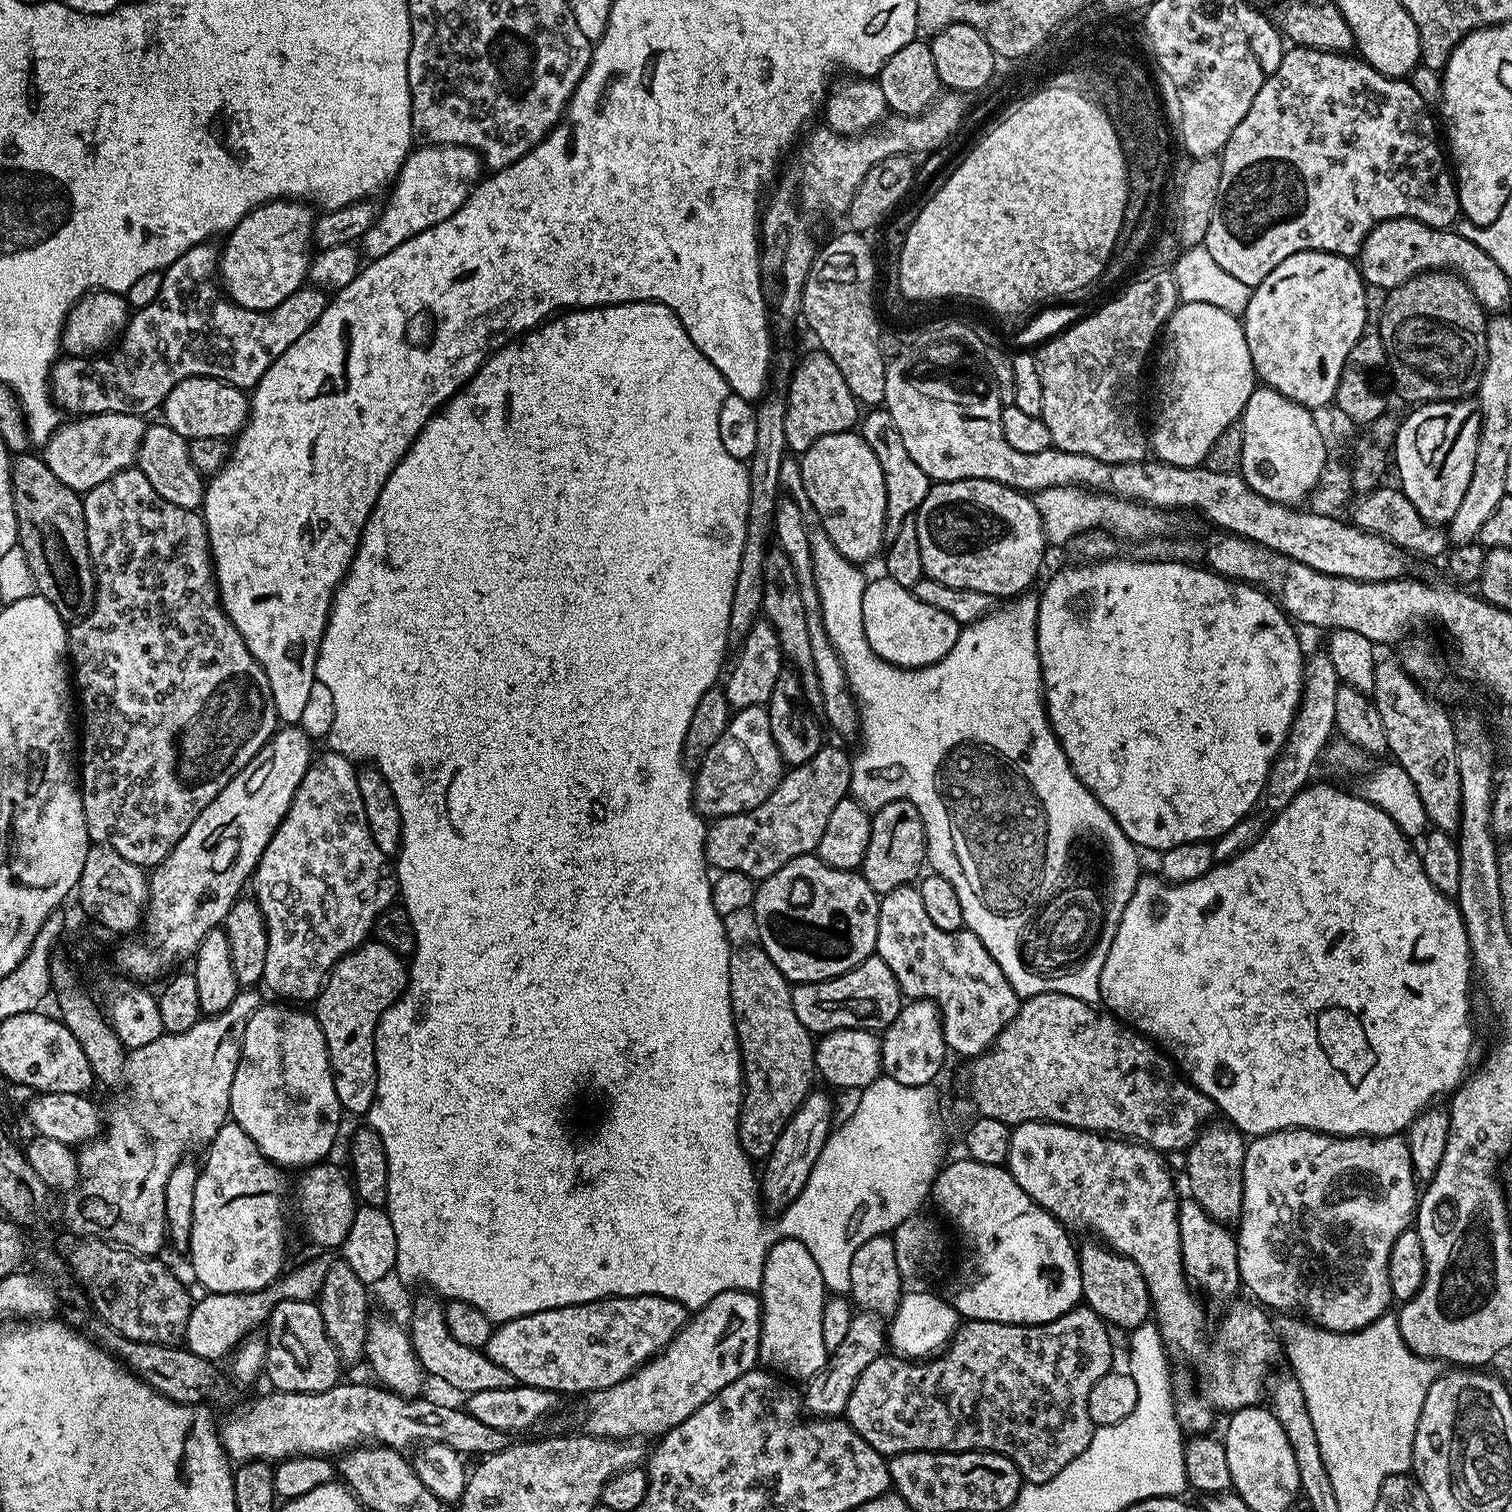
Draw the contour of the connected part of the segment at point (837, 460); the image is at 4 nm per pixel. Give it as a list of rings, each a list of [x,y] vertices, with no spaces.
[[[855,431],[839,432],[838,434],[826,434],[826,438],[818,438],[818,442],[814,442],[814,446],[810,446],[799,457],[801,468],[802,485],[805,486],[806,495],[810,500],[810,506],[816,511],[816,516],[819,520],[819,527],[830,538],[830,542],[834,542],[834,546],[841,552],[847,560],[853,564],[861,566],[867,565],[867,560],[872,560],[881,555],[882,549],[886,544],[884,535],[884,519],[886,519],[886,482],[882,478],[882,466],[878,466],[878,458],[874,454],[874,450],[870,450],[870,446],[866,446],[866,442]]]

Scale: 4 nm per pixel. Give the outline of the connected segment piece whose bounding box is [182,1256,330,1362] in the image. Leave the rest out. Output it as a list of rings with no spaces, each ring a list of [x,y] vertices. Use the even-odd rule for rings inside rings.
[[[320,1256],[317,1260],[308,1260],[301,1268],[296,1268],[293,1272],[285,1271],[283,1275],[277,1278],[267,1288],[258,1290],[257,1292],[243,1292],[242,1294],[218,1294],[217,1292],[209,1292],[201,1295],[201,1300],[197,1299],[193,1303],[190,1310],[190,1318],[186,1322],[186,1330],[182,1337],[183,1347],[189,1348],[194,1354],[198,1354],[198,1358],[206,1358],[213,1362],[220,1362],[220,1359],[227,1357],[235,1352],[236,1348],[243,1340],[248,1339],[257,1331],[259,1326],[267,1325],[268,1316],[274,1310],[274,1306],[278,1306],[278,1302],[283,1300],[311,1300],[315,1301],[319,1297],[322,1290],[322,1282],[326,1282],[326,1270],[328,1269],[329,1257]]]

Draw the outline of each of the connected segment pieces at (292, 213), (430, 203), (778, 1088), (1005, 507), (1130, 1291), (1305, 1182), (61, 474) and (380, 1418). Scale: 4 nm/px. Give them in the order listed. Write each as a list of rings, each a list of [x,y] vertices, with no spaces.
[[[269,200],[267,204],[258,206],[250,214],[246,214],[236,223],[235,228],[227,233],[228,240],[222,244],[218,276],[222,287],[232,303],[249,308],[255,312],[265,312],[278,307],[290,294],[305,287],[308,280],[308,265],[314,255],[312,228],[314,212],[307,203],[298,200]]]
[[[424,144],[413,147],[391,187],[392,197],[388,205],[379,209],[374,226],[366,230],[362,241],[363,255],[369,261],[377,260],[382,258],[382,254],[390,254],[394,246],[402,246],[402,242],[422,234],[422,230],[438,226],[438,222],[446,222],[450,214],[462,207],[468,193],[481,179],[480,168],[480,156],[466,146]]]
[[[751,942],[745,948],[732,948],[730,958],[730,1002],[732,1003],[732,1016],[736,1019],[736,1040],[740,1043],[740,1063],[744,1087],[740,1101],[740,1145],[746,1154],[753,1158],[766,1158],[778,1142],[778,1134],[782,1134],[784,1124],[802,1106],[802,1102],[813,1091],[812,1076],[817,1075],[816,1050],[813,1033],[798,1022],[798,1014],[794,1014],[792,1001],[793,985],[770,962],[766,950],[759,943]]]
[[[970,478],[969,480],[942,480],[933,483],[929,487],[926,498],[922,502],[920,509],[916,511],[916,525],[918,526],[918,547],[922,549],[922,566],[927,579],[937,580],[946,586],[954,586],[962,590],[978,590],[982,594],[993,598],[1015,598],[1031,589],[1032,583],[1036,580],[1036,575],[1040,572],[1040,567],[1044,564],[1044,548],[1046,549],[1046,537],[1042,518],[1038,514],[1038,506],[1031,495],[1025,494],[1019,488],[1011,488],[1005,484],[999,484],[993,480],[983,480],[982,478]]]
[[[1103,1243],[1080,1244],[1080,1277],[1082,1290],[1080,1291],[1083,1303],[1093,1308],[1100,1315],[1101,1320],[1113,1329],[1125,1328],[1131,1330],[1142,1324],[1149,1323],[1153,1315],[1152,1299],[1146,1286],[1146,1278],[1142,1278],[1142,1270],[1130,1262],[1122,1254],[1113,1252]]]
[[[1287,1128],[1281,1132],[1255,1137],[1244,1149],[1244,1167],[1244,1189],[1238,1221],[1240,1227],[1240,1232],[1238,1228],[1238,1270],[1241,1285],[1245,1289],[1249,1288],[1257,1296],[1253,1297],[1265,1309],[1275,1310],[1277,1313],[1291,1313],[1295,1310],[1307,1317],[1311,1323],[1334,1332],[1360,1331],[1389,1311],[1393,1303],[1388,1277],[1390,1250],[1398,1234],[1413,1227],[1418,1203],[1418,1188],[1416,1192],[1418,1181],[1412,1170],[1408,1142],[1403,1135],[1331,1136],[1325,1132],[1315,1132],[1305,1128]]]
[[[84,414],[70,424],[63,423],[43,445],[42,457],[62,483],[81,494],[90,491],[98,482],[106,482],[123,468],[137,463],[139,446],[144,438],[146,420],[134,414]]]
[[[337,1382],[334,1387],[325,1392],[278,1392],[269,1391],[269,1396],[260,1396],[257,1400],[252,1400],[249,1404],[244,1404],[241,1408],[236,1408],[228,1417],[225,1418],[224,1424],[219,1425],[220,1445],[224,1447],[224,1453],[227,1454],[229,1461],[247,1462],[250,1460],[267,1460],[269,1462],[279,1462],[281,1460],[290,1459],[293,1456],[323,1456],[329,1458],[339,1457],[348,1451],[349,1448],[358,1448],[364,1446],[383,1446],[385,1448],[394,1448],[397,1450],[408,1450],[413,1446],[419,1445],[421,1442],[429,1444],[445,1444],[450,1446],[456,1452],[461,1454],[469,1454],[473,1452],[476,1458],[483,1458],[494,1452],[503,1452],[510,1443],[509,1433],[502,1430],[494,1430],[494,1426],[485,1426],[482,1422],[478,1422],[478,1418],[474,1418],[463,1407],[451,1408],[448,1404],[435,1404],[432,1400],[424,1400],[425,1398],[405,1398],[396,1392],[390,1392],[382,1386],[372,1384],[344,1384],[345,1382]]]

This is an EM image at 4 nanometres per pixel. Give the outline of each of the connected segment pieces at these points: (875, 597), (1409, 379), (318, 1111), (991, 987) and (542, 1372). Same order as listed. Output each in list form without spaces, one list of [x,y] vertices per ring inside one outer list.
[[[880,574],[877,580],[869,579],[864,585],[862,626],[880,658],[899,668],[925,668],[946,658],[954,650],[962,627],[946,610],[934,610],[934,606],[918,602],[911,588],[898,586],[887,574]]]
[[[1443,270],[1439,272],[1420,272],[1414,278],[1402,282],[1396,288],[1389,288],[1387,291],[1388,297],[1385,306],[1382,307],[1378,331],[1384,343],[1387,371],[1392,371],[1392,376],[1396,379],[1401,394],[1408,400],[1416,400],[1412,402],[1427,402],[1429,400],[1462,400],[1479,393],[1482,374],[1486,370],[1486,358],[1488,357],[1486,354],[1486,334],[1488,333],[1489,317],[1486,315],[1485,308],[1478,302],[1478,298],[1474,298],[1470,286],[1466,286],[1462,277]]]
[[[284,1002],[261,1003],[246,1022],[246,1034],[240,1043],[238,1070],[234,1070],[234,1086],[230,1086],[231,1119],[250,1136],[266,1159],[281,1169],[303,1170],[319,1164],[336,1144],[340,1132],[342,1109],[338,1094],[334,1094],[332,1067],[328,1061],[326,1038],[322,1026],[311,1011],[289,1006]]]
[[[903,884],[880,896],[875,955],[880,956],[886,966],[890,966],[890,974],[894,974],[901,993],[908,1000],[930,1000],[936,1005],[940,1012],[944,1043],[949,1053],[957,1052],[960,1056],[968,1056],[967,1058],[981,1056],[996,1043],[1002,1029],[1014,1018],[1021,1006],[1021,997],[1012,989],[1012,983],[1006,978],[1006,974],[1002,974],[998,962],[994,962],[979,938],[967,930],[938,930],[938,926],[930,922],[930,917],[922,906],[919,887],[912,884]]]
[[[609,1296],[606,1300],[595,1300],[594,1302],[586,1302],[585,1304],[551,1308],[550,1310],[542,1310],[541,1312],[526,1314],[513,1320],[497,1323],[493,1327],[490,1338],[484,1344],[482,1351],[484,1355],[490,1358],[490,1362],[495,1362],[496,1365],[502,1366],[502,1370],[510,1370],[510,1374],[514,1374],[517,1384],[529,1384],[535,1388],[541,1388],[547,1392],[555,1392],[557,1394],[563,1394],[563,1392],[587,1394],[614,1386],[618,1382],[622,1382],[632,1372],[637,1372],[646,1361],[651,1360],[653,1356],[657,1356],[664,1350],[665,1346],[684,1329],[689,1319],[689,1309],[685,1308],[683,1304],[678,1303],[677,1300],[662,1298],[661,1296]]]

